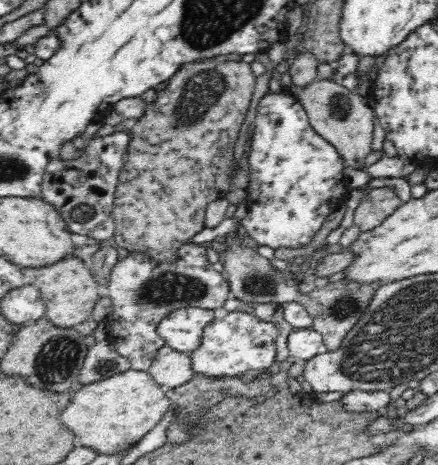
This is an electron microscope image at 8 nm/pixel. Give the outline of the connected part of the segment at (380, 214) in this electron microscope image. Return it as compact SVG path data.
M394 187L372 189L359 202L354 212L354 224L357 224L361 232L376 228L391 216L403 203Z

